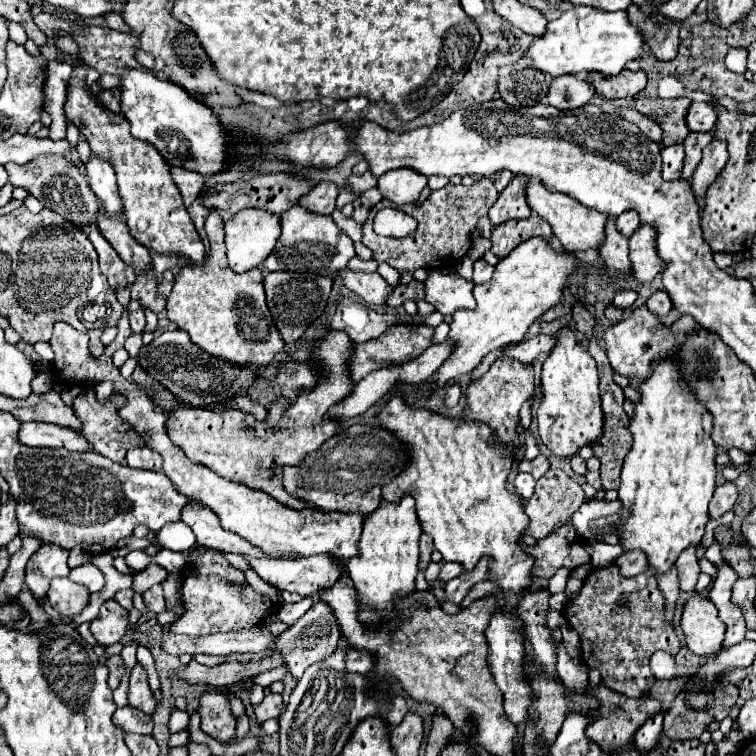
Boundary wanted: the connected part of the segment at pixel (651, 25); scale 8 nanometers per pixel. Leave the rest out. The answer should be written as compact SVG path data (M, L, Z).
M636 4L628 6L628 16L630 22L636 24L642 32L644 32L644 40L650 48L650 52L658 58L658 60L672 60L678 54L678 46L680 46L680 24L672 22L670 18L664 18L660 14L654 16L646 16Z

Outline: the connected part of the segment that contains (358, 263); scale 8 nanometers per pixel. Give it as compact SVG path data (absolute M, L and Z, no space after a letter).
M354 256L354 258L348 262L348 268L350 268L350 270L354 270L354 272L376 272L378 262L376 262L376 260L364 262L364 260L360 260L358 256Z

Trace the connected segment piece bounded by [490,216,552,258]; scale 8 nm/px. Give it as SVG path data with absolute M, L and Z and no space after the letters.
M530 216L526 220L512 220L504 222L500 226L492 228L492 252L500 258L508 256L510 250L514 250L520 242L532 238L532 236L546 236L548 240L552 238L552 228L546 220L540 216Z

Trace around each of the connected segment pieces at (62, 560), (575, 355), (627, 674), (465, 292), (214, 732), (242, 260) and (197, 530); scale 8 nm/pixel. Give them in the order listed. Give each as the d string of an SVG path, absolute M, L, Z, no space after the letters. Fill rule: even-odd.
M42 544L26 566L26 586L36 598L44 598L52 578L68 576L68 550L52 544Z
M570 326L556 334L556 346L542 366L544 400L538 408L538 430L542 442L556 456L574 456L580 446L594 442L602 434L602 410L598 396L596 362L574 336Z
M598 568L588 574L578 596L574 596L562 610L568 624L580 634L580 650L586 666L602 674L602 684L628 698L642 698L656 682L648 666L656 650L678 654L680 640L672 626L664 624L664 596L658 590L654 570L624 578L620 568Z
M432 270L426 278L426 302L434 304L442 316L450 316L452 310L476 306L472 286L474 282L464 280L460 274L444 274Z
M204 690L200 696L198 714L202 716L200 728L220 740L222 744L228 744L234 738L236 730L236 718L230 710L230 696L234 690Z
M246 208L246 210L240 210L236 216L228 218L224 224L224 230L226 230L228 264L236 274L242 274L242 272L262 266L262 262L274 250L274 246L280 238L280 218L270 212L264 212L264 210Z
M190 500L182 510L182 522L192 528L192 532L198 538L198 544L202 546L208 546L212 550L234 552L234 554L248 554L254 558L264 556L256 546L252 546L244 538L228 530L222 530L216 514L212 514L212 510L208 510L208 506L204 506L202 502Z

